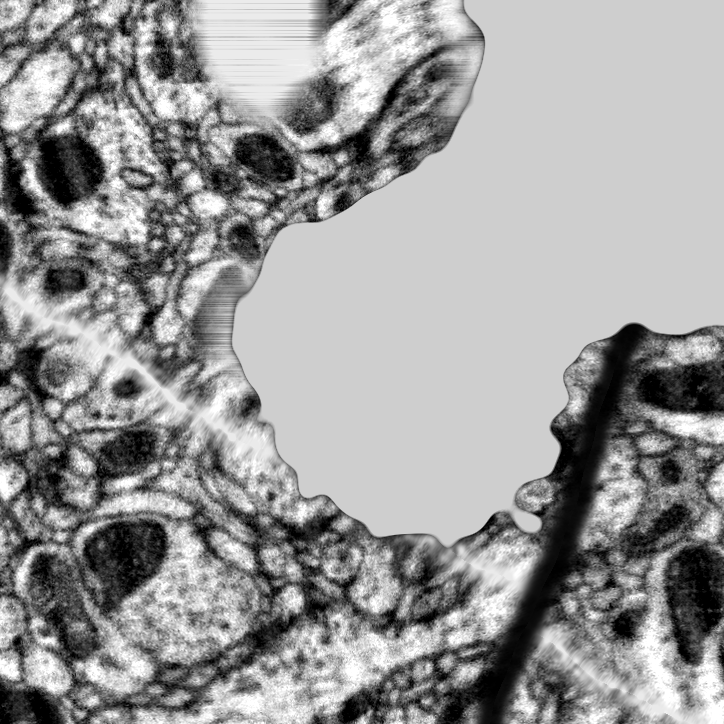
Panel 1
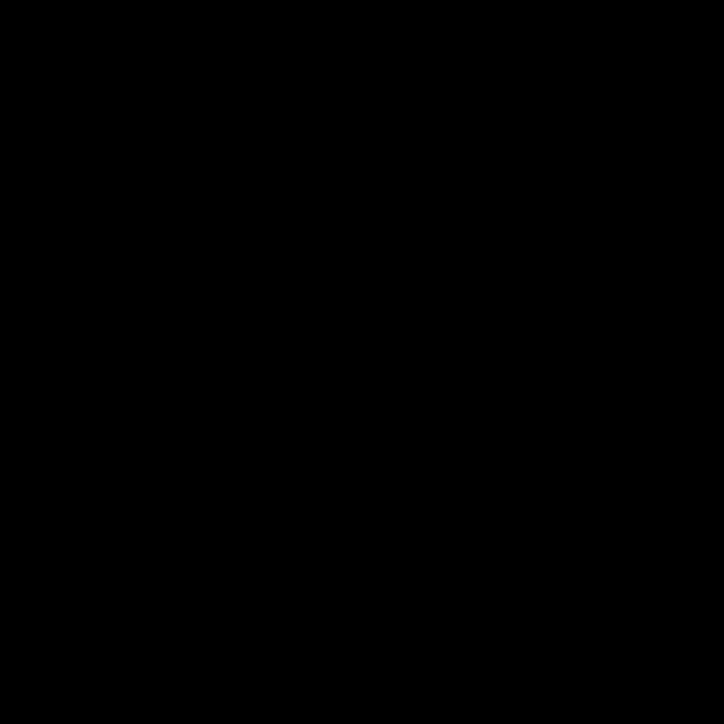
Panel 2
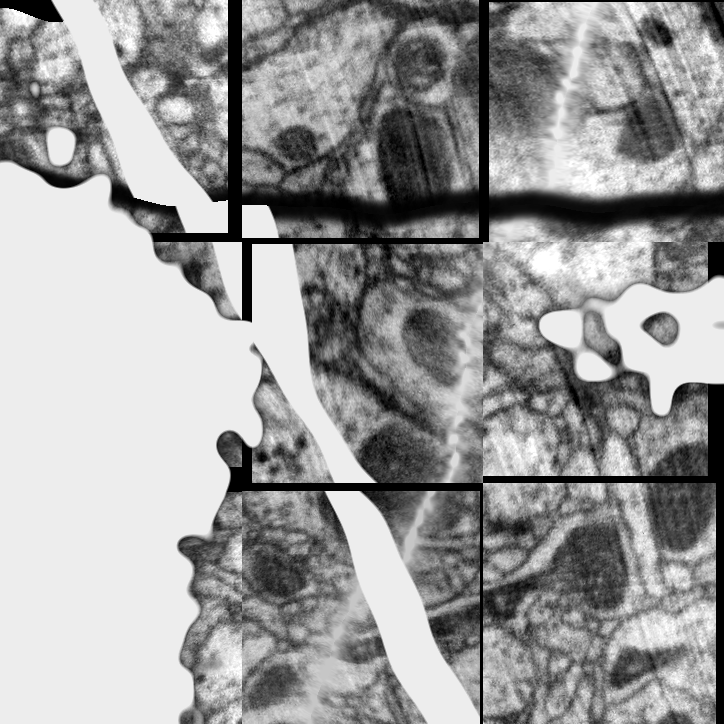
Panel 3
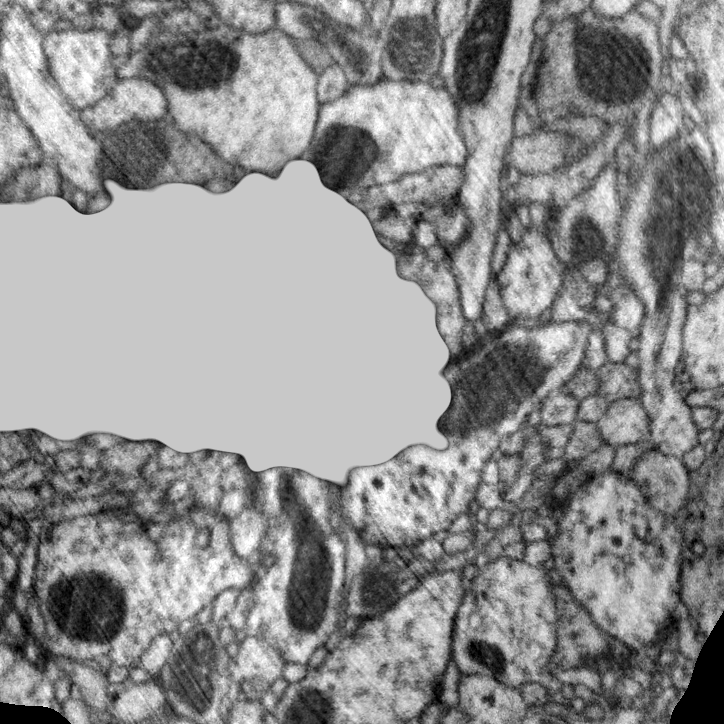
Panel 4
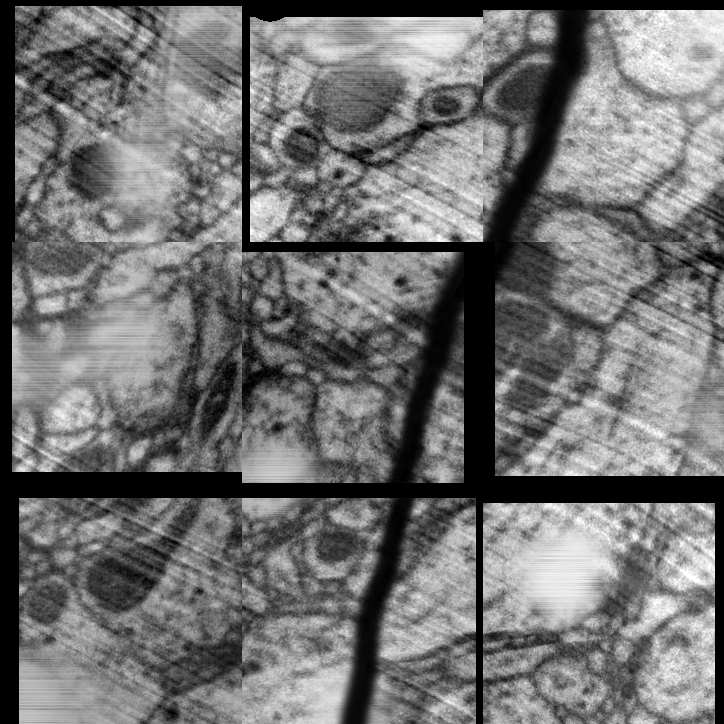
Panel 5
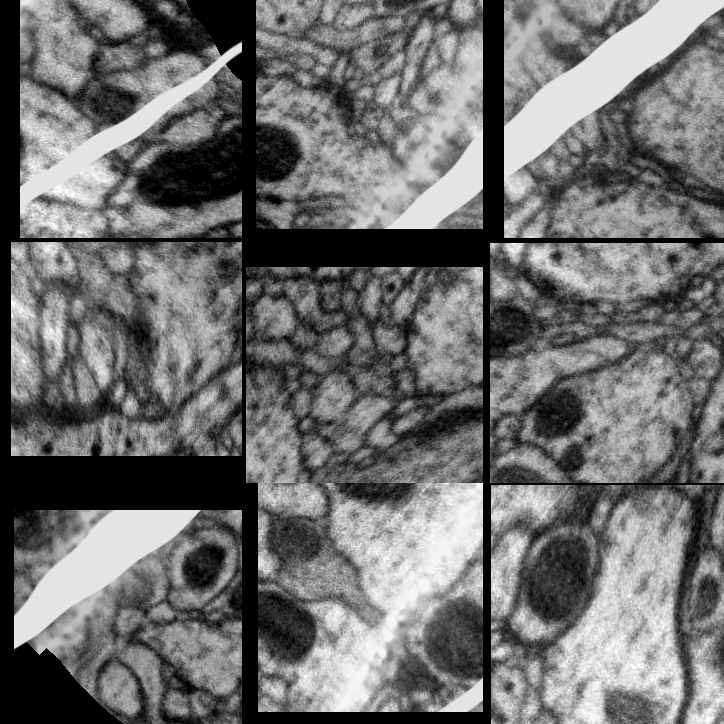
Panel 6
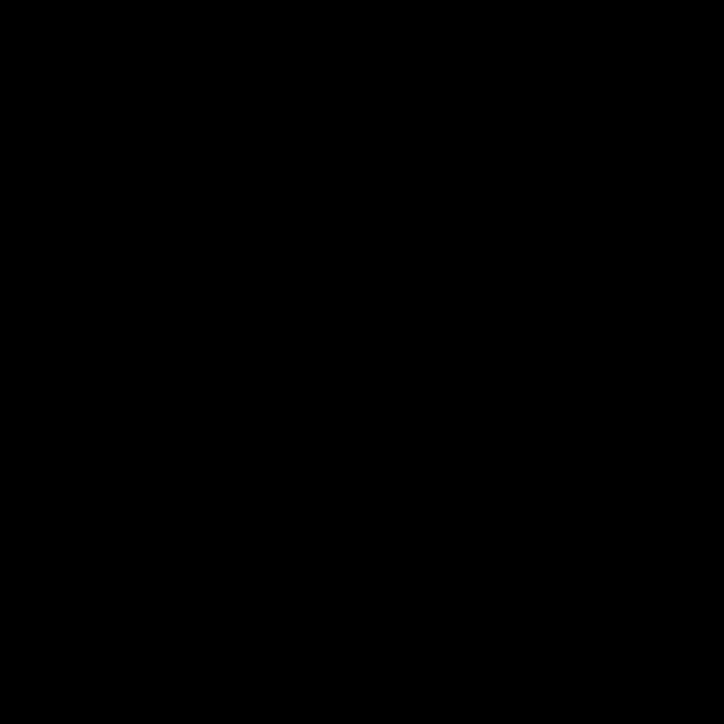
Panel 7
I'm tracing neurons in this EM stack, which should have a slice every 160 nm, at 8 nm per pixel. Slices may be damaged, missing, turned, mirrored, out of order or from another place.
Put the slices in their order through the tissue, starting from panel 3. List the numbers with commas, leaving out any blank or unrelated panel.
3, 4, 6, 1, 5

